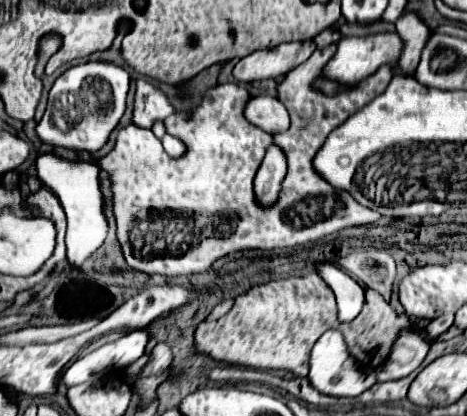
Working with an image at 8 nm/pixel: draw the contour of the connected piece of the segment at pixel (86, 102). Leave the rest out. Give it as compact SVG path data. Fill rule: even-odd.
M98 60L68 68L62 76L56 78L50 90L48 108L44 112L44 118L36 126L38 136L42 138L42 142L52 146L98 152L104 146L104 142L108 142L110 132L116 128L126 110L128 84L128 72L112 62ZM60 100L72 100L72 104L64 106Z

